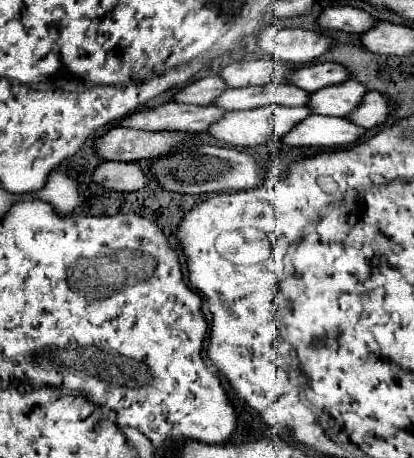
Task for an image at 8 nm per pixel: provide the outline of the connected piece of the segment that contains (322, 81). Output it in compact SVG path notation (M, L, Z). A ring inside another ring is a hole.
M316 63L310 67L292 69L288 75L290 85L296 85L296 87L310 91L310 93L314 93L316 89L330 87L330 85L346 83L348 79L352 79L350 71L338 63Z

